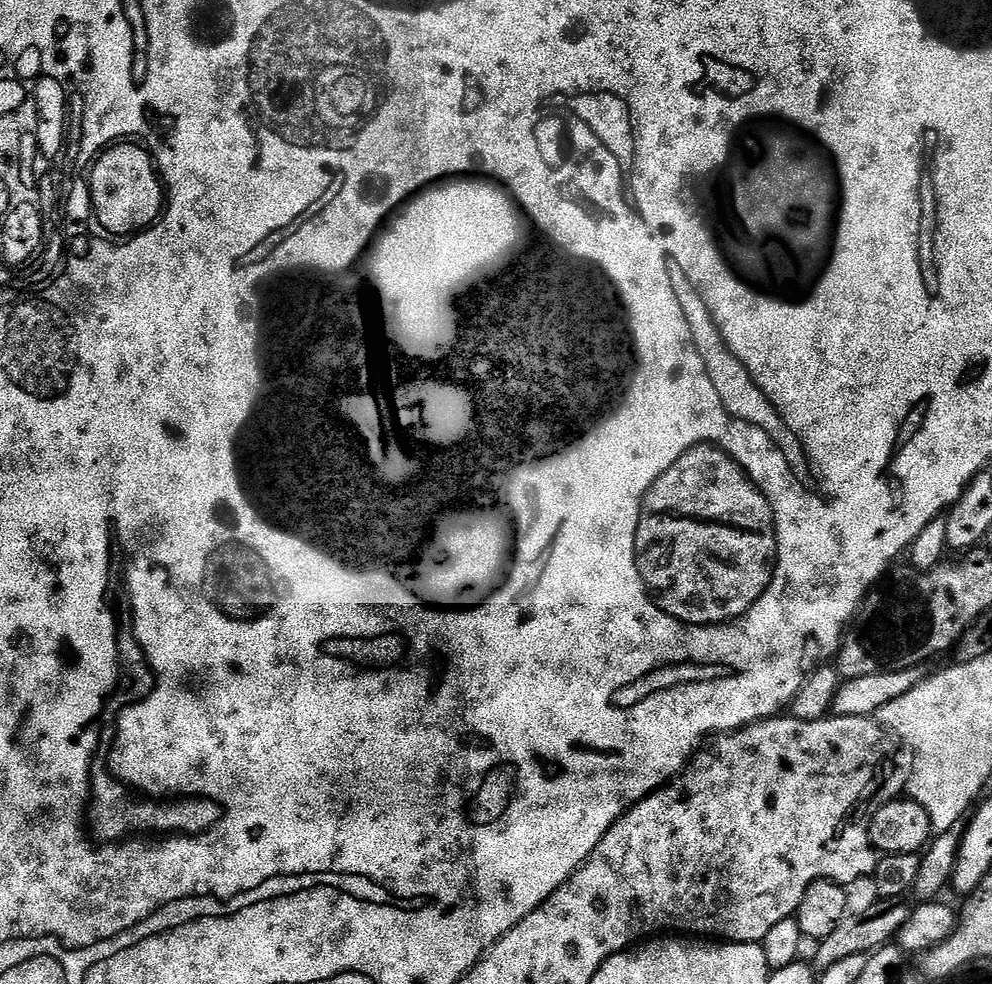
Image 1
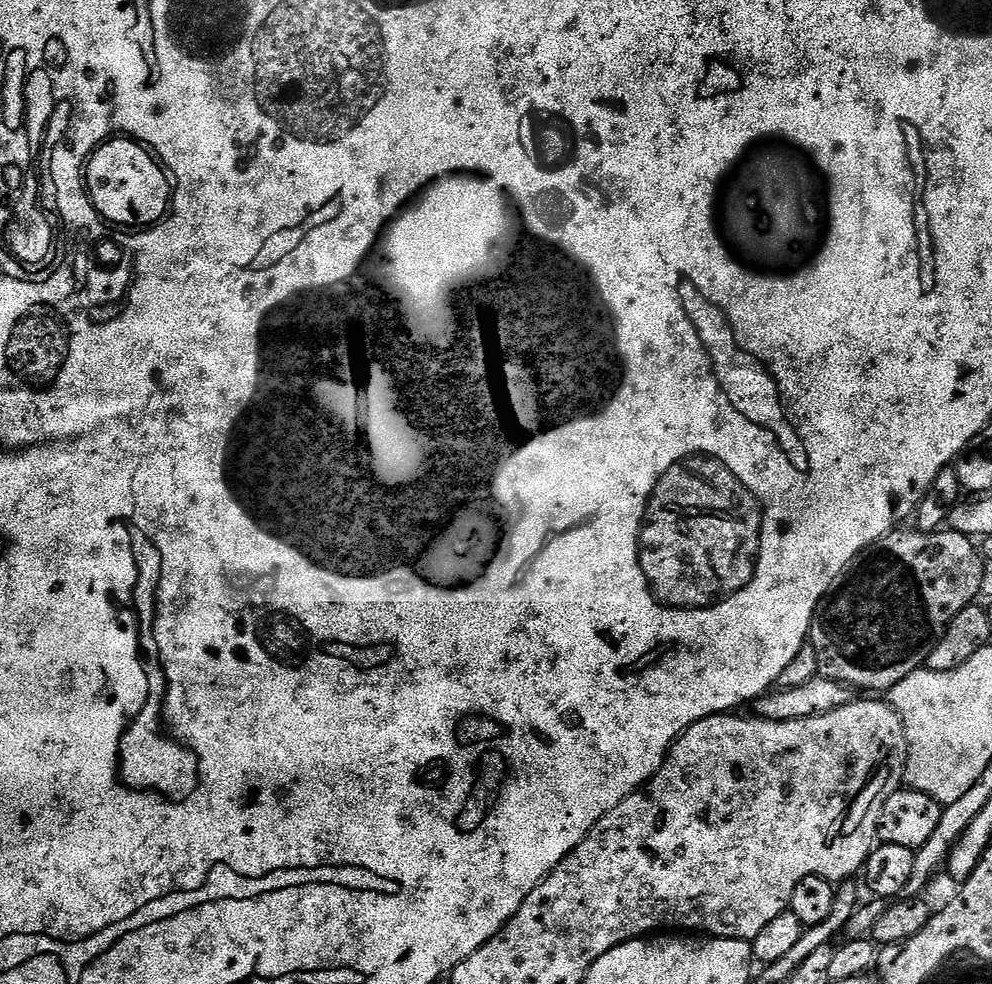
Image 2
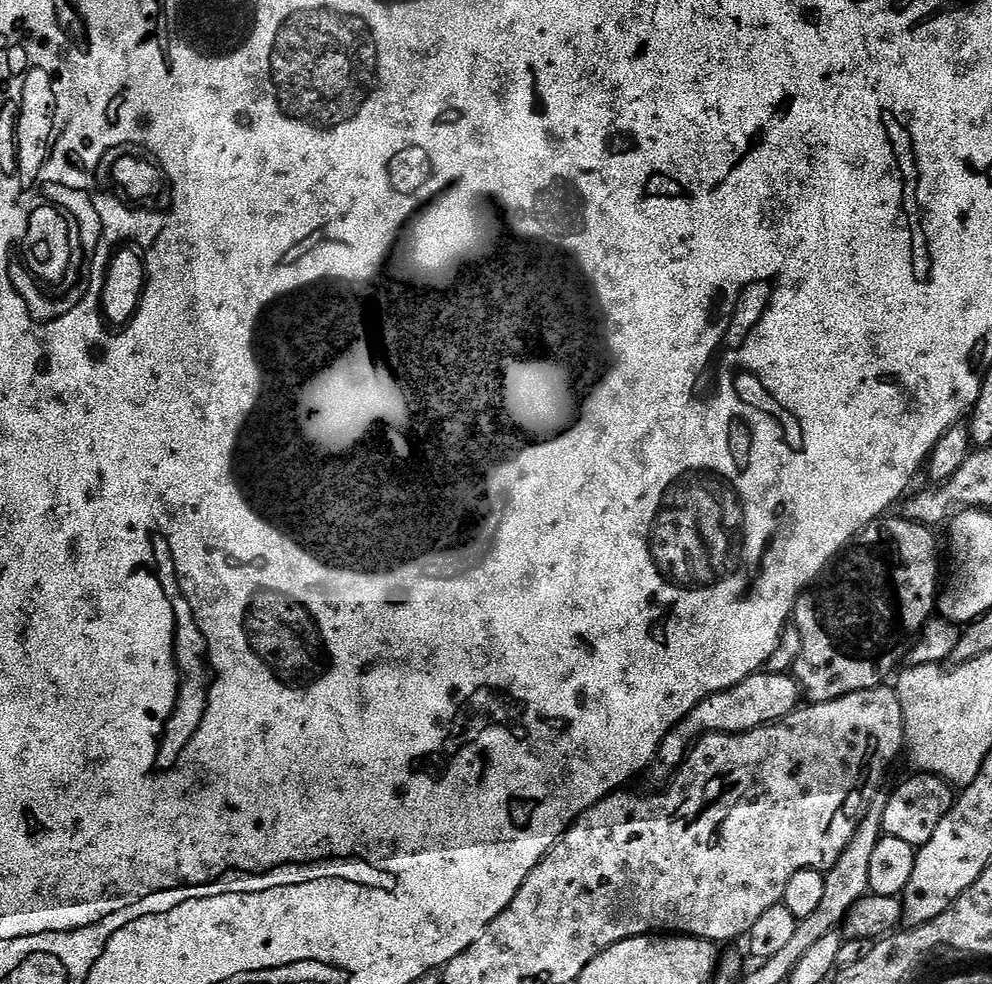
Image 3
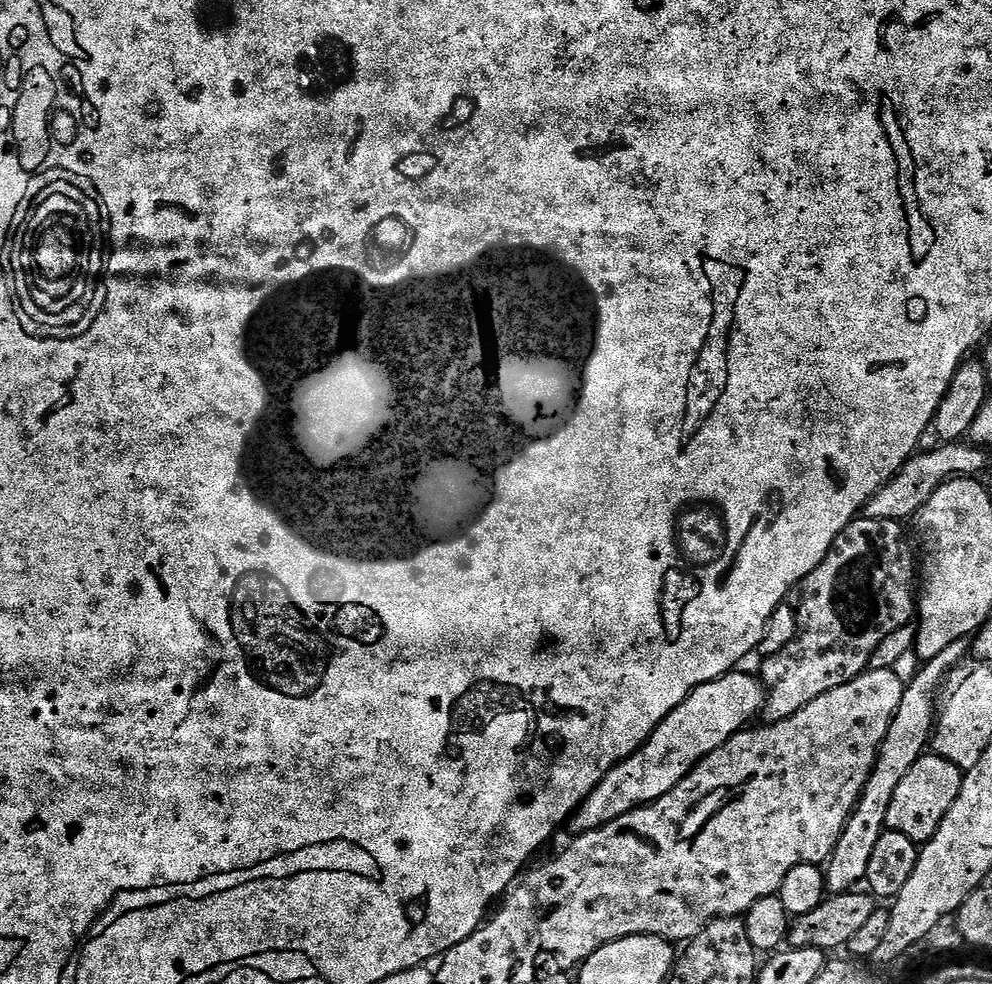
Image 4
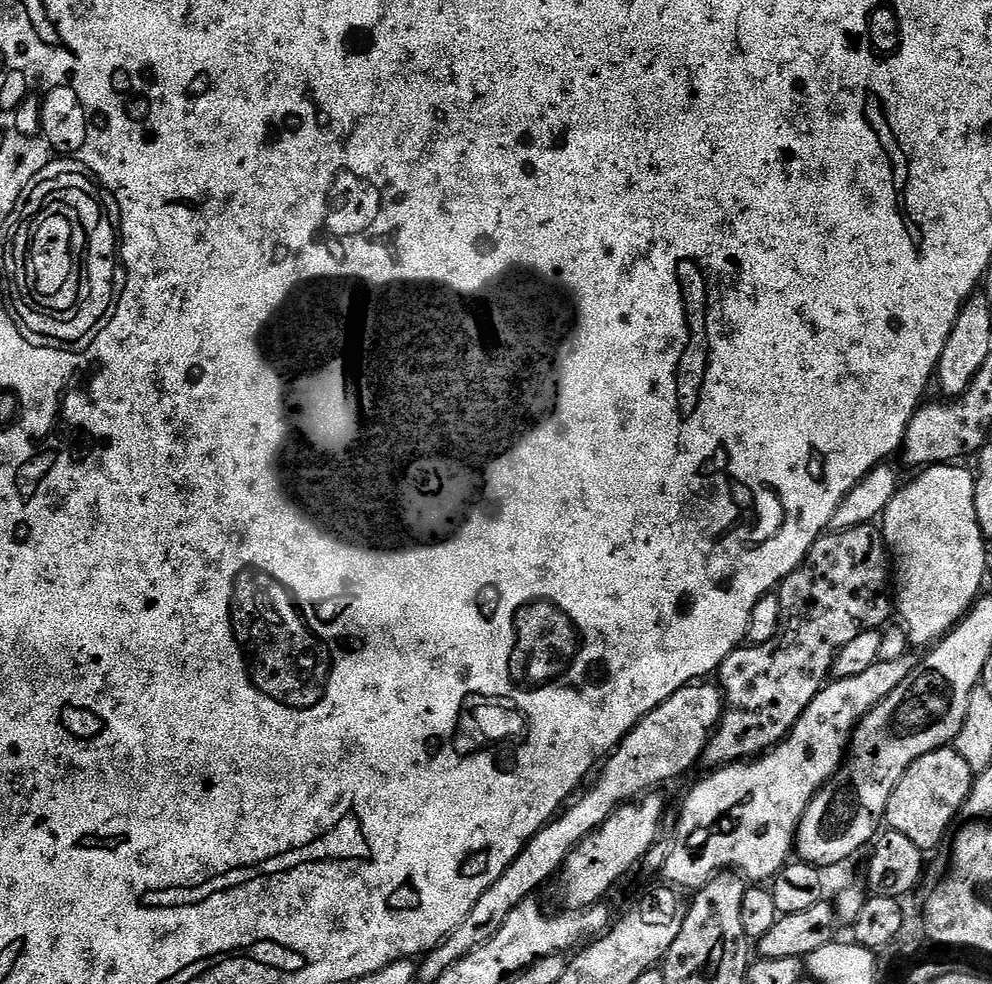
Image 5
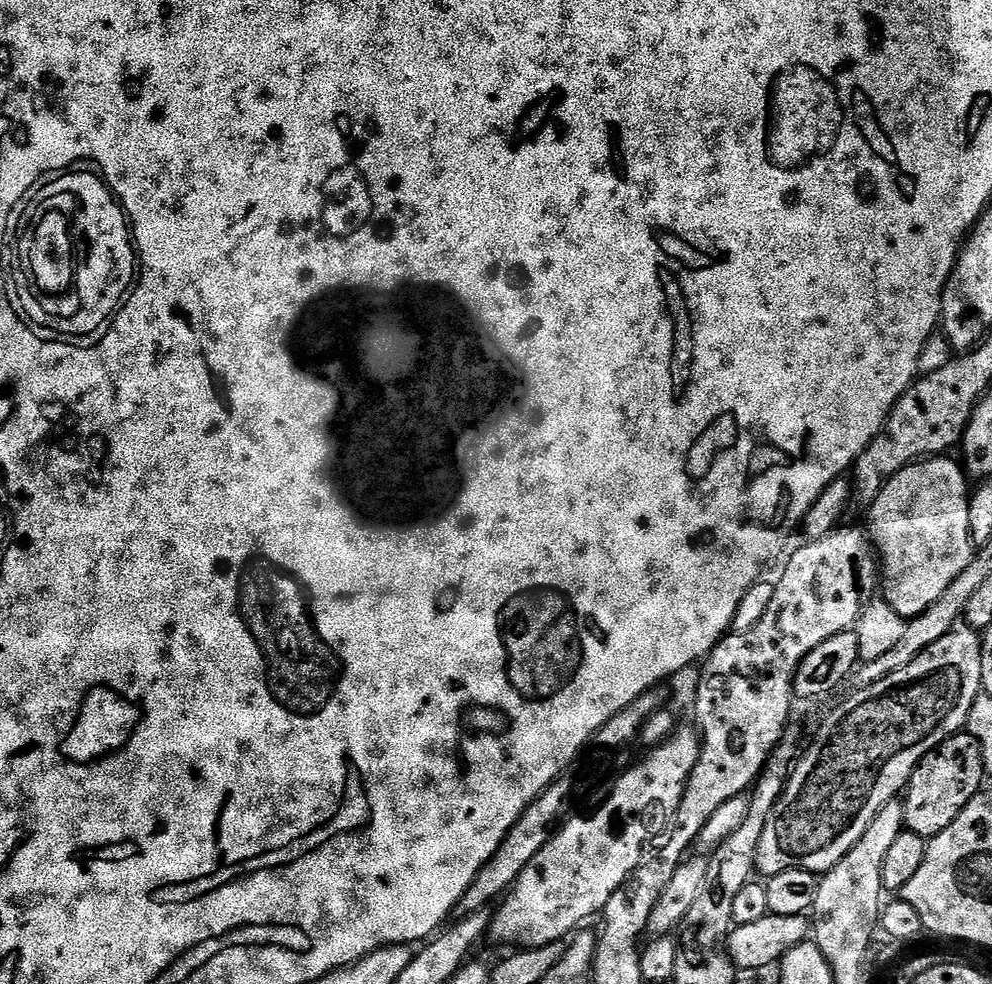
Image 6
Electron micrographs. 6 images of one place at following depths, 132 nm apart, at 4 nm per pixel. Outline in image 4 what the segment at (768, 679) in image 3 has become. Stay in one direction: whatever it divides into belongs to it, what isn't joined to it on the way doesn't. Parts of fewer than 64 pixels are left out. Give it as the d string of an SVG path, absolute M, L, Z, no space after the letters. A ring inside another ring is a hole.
M733 670L716 680L695 688L681 704L656 727L654 734L630 758L613 766L610 774L594 786L579 808L572 814L570 828L579 834L598 830L622 814L630 814L635 808L644 808L658 798L670 794L682 778L689 776L714 750L718 750L730 738L745 731L764 710L766 693L755 675Z

